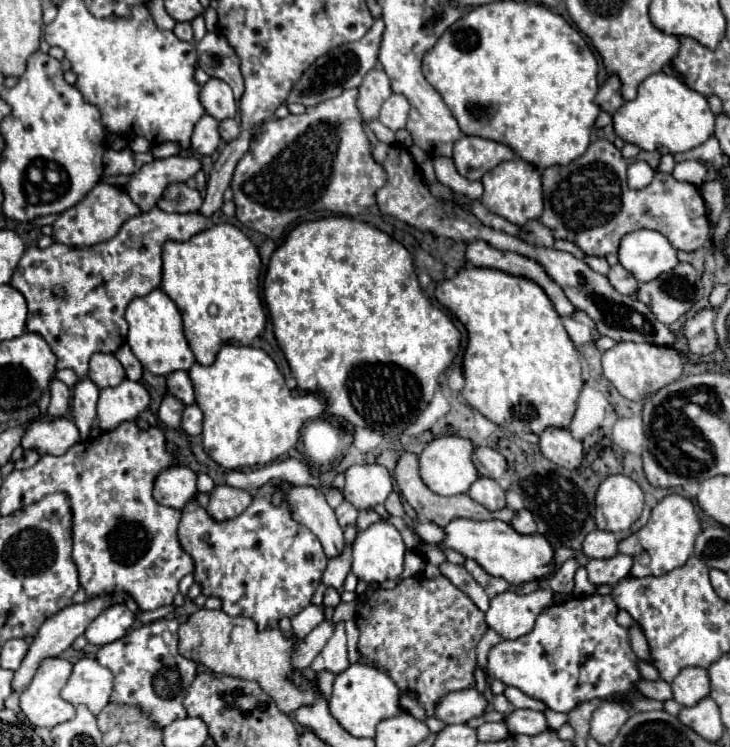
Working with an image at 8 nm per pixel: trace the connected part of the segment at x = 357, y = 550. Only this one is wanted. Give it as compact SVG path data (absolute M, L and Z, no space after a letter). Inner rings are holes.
M375 523L367 531L357 533L353 543L353 565L351 571L357 579L367 583L383 583L389 579L399 579L403 573L403 557L405 557L405 543L401 533L391 523Z

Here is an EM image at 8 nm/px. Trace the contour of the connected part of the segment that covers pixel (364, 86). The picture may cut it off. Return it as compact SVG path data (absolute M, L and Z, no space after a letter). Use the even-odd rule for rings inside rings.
M375 67L365 75L363 83L359 85L359 99L357 99L357 107L365 123L379 117L379 109L383 101L389 99L391 93L393 91L389 85L389 77L381 67Z

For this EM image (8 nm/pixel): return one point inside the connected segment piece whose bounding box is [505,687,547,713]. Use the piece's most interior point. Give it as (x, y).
(517, 698)

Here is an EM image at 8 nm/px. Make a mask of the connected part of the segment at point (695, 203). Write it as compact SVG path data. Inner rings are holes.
M595 139L587 151L569 165L547 167L543 171L545 211L541 223L551 229L555 239L567 239L585 255L595 257L617 255L619 241L639 229L663 233L679 251L709 247L713 227L707 219L699 189L691 183L675 181L673 175L661 171L655 171L653 181L645 189L631 189L627 185L627 167L635 161L645 161L657 169L659 153L641 151L635 159L625 159L611 141Z

